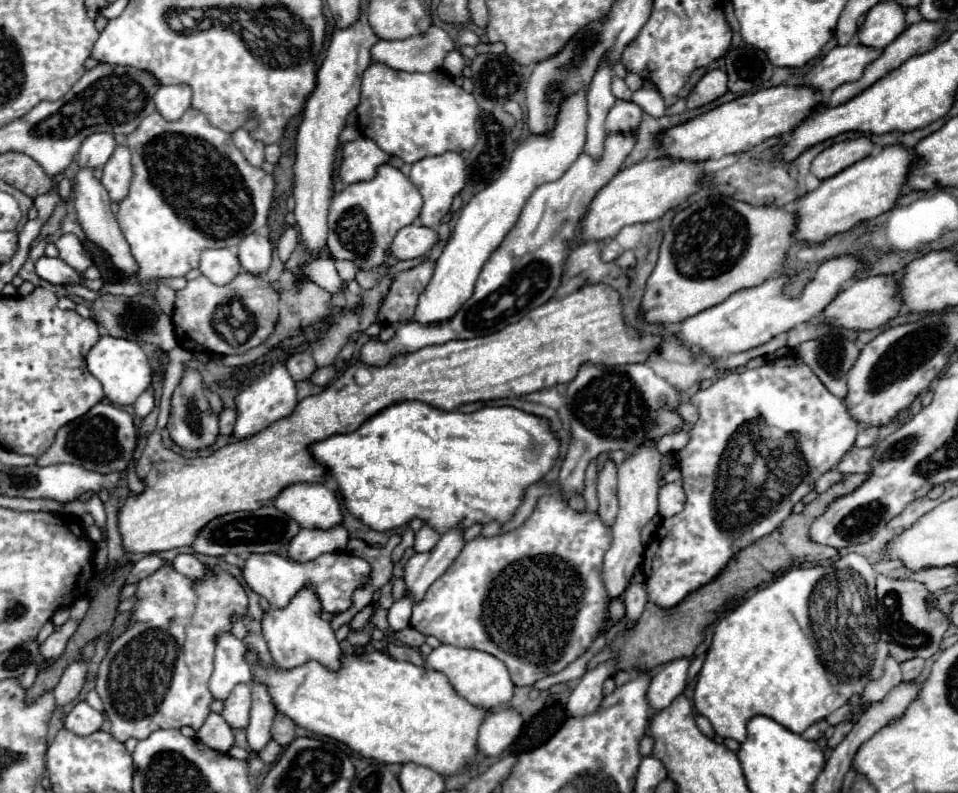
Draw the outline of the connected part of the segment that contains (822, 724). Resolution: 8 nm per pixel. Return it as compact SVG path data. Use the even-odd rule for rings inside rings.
M822 719L822 721L818 721L818 723L814 723L814 725L810 725L802 735L806 737L806 739L820 739L822 735L824 735L824 731L828 729L828 721L826 719Z

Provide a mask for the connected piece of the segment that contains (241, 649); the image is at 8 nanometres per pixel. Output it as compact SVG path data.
M224 631L216 639L214 673L210 679L210 691L214 699L226 699L234 685L250 683L250 667L244 659L246 645L232 633Z

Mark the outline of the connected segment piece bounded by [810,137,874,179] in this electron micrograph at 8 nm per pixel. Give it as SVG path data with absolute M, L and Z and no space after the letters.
M856 137L856 139L842 141L842 143L834 143L828 149L824 149L820 155L816 155L810 171L818 179L834 177L836 173L844 171L846 167L870 155L872 149L874 149L874 143L870 137Z

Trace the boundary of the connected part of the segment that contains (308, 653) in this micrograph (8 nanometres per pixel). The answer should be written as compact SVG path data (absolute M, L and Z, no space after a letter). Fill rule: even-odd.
M310 587L300 589L286 607L282 607L282 609L270 607L268 611L264 611L262 635L268 643L268 651L274 659L274 663L282 669L298 667L298 665L306 663L308 659L314 659L332 671L336 671L340 665L340 651L342 651L340 643L336 641L330 621L322 619L320 599L318 599L316 591Z

